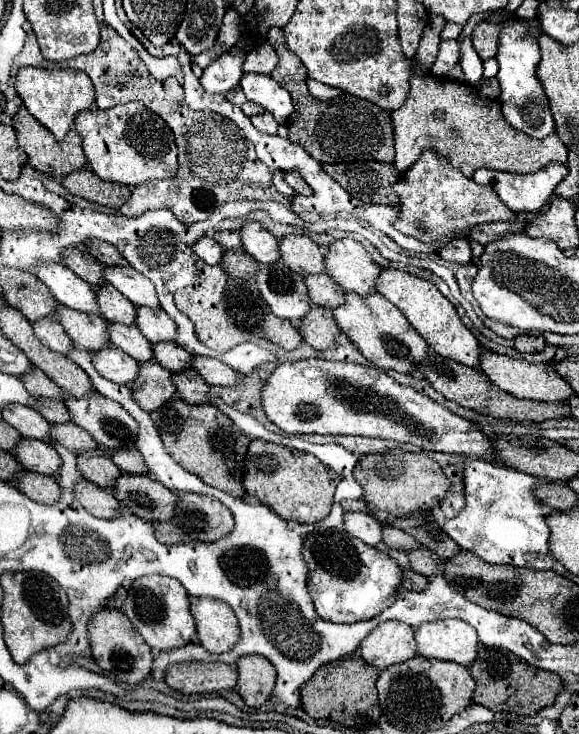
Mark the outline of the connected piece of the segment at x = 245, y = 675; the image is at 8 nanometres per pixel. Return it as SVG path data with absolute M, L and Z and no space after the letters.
M247 655L237 663L239 673L239 695L249 707L259 709L269 697L275 687L277 671L275 667L263 659L261 655Z

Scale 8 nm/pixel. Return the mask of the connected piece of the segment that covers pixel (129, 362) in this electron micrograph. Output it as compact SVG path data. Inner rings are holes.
M111 345L107 351L97 351L91 355L95 359L95 369L109 381L117 385L129 385L131 381L137 379L139 373L139 363L123 353L119 347Z

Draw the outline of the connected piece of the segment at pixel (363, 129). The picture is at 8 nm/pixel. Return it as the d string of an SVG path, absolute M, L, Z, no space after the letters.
M277 27L269 29L269 43L277 49L279 65L271 77L291 93L293 113L289 117L289 139L299 143L319 163L351 163L351 161L383 161L393 163L393 121L391 113L377 107L371 101L359 99L349 93L341 93L331 101L315 99L307 89L305 65L285 45L283 31Z

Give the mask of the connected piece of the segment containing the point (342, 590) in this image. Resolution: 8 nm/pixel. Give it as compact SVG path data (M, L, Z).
M341 531L311 533L303 543L303 559L309 565L307 589L313 597L315 611L323 621L357 623L377 617L395 603L401 583L401 567L387 553L365 545L363 541Z

